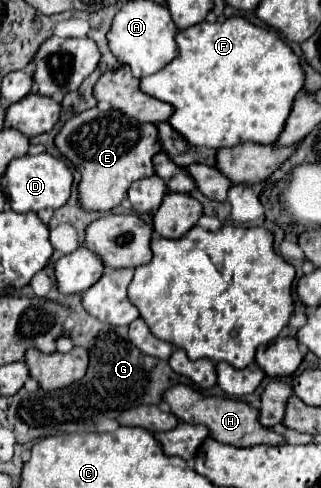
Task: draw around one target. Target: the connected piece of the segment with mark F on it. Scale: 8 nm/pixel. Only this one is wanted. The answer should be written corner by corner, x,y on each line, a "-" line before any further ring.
231,16
223,22
199,22
197,26
177,32
177,46
179,56
173,62
141,80
141,90
145,94
169,102
175,108
169,122
177,132
181,132
193,146
209,148
231,148
245,140
257,140
259,144
277,140
285,128
293,100
303,88
305,72
295,52
273,28
255,26
241,16

